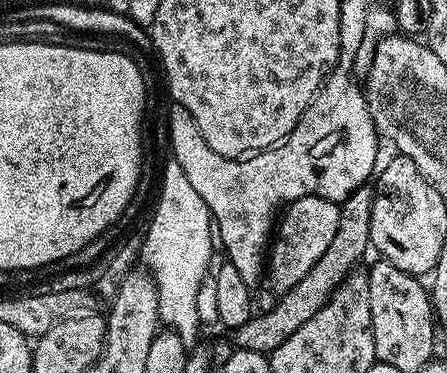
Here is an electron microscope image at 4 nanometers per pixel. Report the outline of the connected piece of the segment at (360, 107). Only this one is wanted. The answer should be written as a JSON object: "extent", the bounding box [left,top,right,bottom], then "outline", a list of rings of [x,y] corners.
{"extent":[169,82,379,288],"outline":[[[337,82],[332,84],[331,90],[335,94],[319,92],[314,96],[303,112],[299,124],[295,124],[294,130],[283,142],[272,149],[250,153],[242,158],[224,158],[218,152],[213,152],[207,146],[207,141],[203,140],[203,136],[197,131],[191,112],[187,112],[187,108],[182,106],[170,105],[169,146],[173,149],[172,161],[177,162],[179,168],[183,168],[183,176],[191,180],[191,188],[195,188],[199,196],[203,196],[212,221],[215,223],[215,234],[219,239],[220,249],[221,246],[225,249],[224,257],[231,264],[235,264],[239,276],[243,276],[243,284],[247,284],[250,288],[256,287],[266,273],[267,247],[270,245],[271,235],[275,230],[275,219],[283,204],[291,203],[308,194],[325,197],[331,202],[340,204],[351,197],[359,187],[366,185],[378,169],[379,135],[364,93],[337,94],[341,90]]]}

